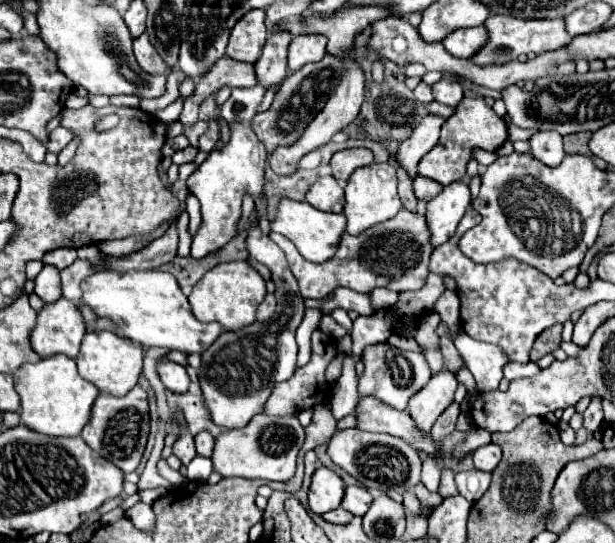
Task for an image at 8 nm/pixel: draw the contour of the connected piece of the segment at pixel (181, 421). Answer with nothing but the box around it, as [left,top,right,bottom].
[172,409,196,465]

